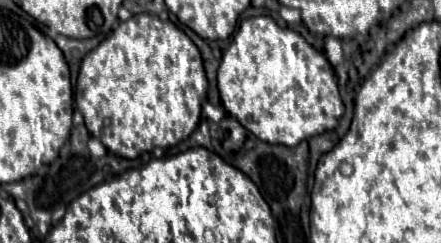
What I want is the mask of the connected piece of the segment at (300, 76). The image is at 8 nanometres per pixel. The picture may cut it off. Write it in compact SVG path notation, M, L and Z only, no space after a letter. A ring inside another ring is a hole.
M271 16L241 22L231 46L222 54L217 87L225 110L269 144L297 146L309 136L333 130L345 110L327 58L299 32L281 28Z

